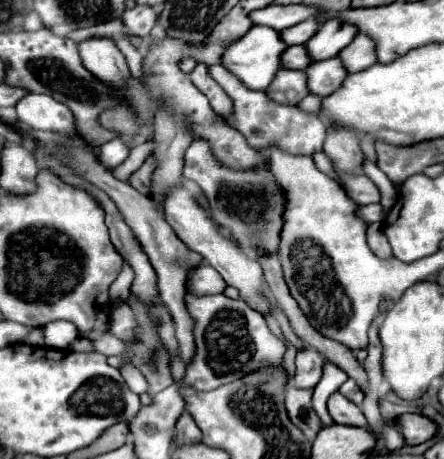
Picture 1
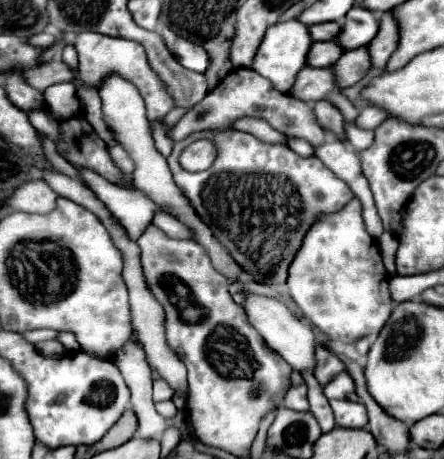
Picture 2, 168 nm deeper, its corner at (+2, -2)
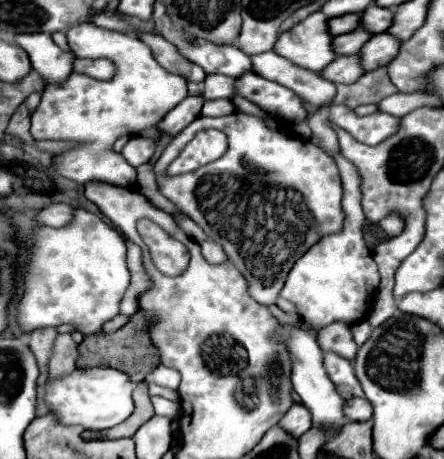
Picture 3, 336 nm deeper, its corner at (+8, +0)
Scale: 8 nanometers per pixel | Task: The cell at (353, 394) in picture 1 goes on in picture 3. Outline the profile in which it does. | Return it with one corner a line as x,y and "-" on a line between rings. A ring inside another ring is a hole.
324,352
324,368
326,368
330,380
334,382
336,390
342,392
344,400
362,396
362,388
360,388
360,382
354,374
350,360
346,360
338,354
332,354
332,352

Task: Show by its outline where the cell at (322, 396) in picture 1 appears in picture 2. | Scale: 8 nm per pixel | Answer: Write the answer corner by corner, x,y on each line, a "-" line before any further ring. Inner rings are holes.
316,346
314,358
316,358
314,376
320,382
320,386
326,386
332,378
336,378
344,370
344,364
332,352
326,352
326,348
322,346

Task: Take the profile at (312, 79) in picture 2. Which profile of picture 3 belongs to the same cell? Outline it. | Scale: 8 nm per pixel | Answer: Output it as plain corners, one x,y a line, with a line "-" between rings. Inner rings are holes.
340,56
336,58
336,62
332,62
332,66
326,66
322,74
334,84
336,82
354,84
364,74
362,58
360,56

